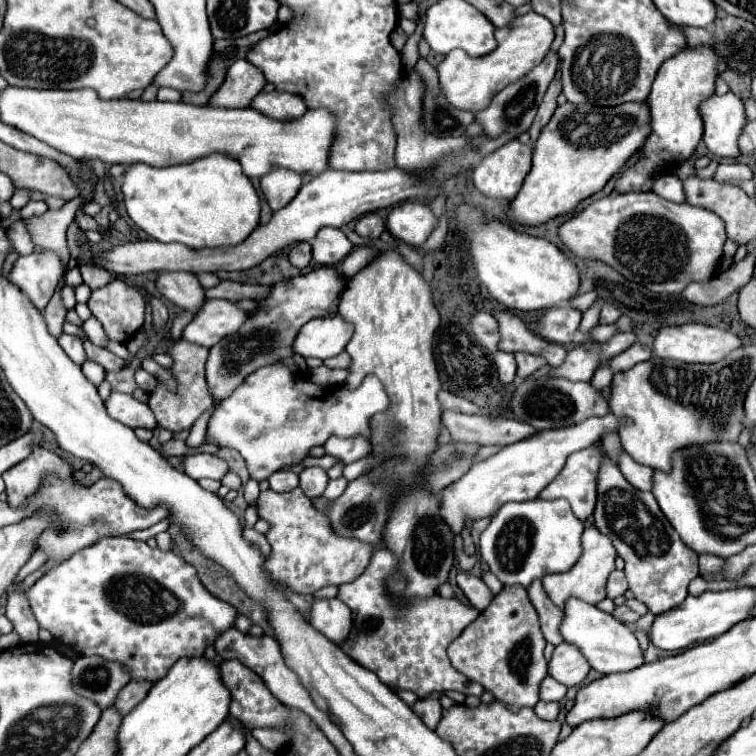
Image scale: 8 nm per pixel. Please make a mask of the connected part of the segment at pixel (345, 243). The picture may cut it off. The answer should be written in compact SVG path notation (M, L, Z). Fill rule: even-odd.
M323 227L313 239L313 259L319 265L339 265L351 251L353 243L335 227Z

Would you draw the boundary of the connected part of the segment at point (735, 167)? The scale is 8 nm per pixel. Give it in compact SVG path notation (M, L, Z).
M719 163L717 167L717 173L715 173L715 181L745 181L745 179L751 179L753 173L747 165L741 165L741 163Z

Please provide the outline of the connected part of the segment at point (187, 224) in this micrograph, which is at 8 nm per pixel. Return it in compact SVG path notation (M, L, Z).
M207 155L195 163L151 167L135 163L125 169L121 185L129 217L161 243L183 243L191 249L235 245L259 225L259 195L235 159Z

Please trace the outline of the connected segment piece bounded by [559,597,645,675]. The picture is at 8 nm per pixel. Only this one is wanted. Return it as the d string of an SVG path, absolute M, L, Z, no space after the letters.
M571 597L563 607L563 623L559 625L559 633L563 641L575 645L587 657L589 665L603 675L631 671L635 667L641 667L641 663L645 663L643 651L633 631L621 621L617 621L611 613L601 611L591 603L583 603L581 599Z

